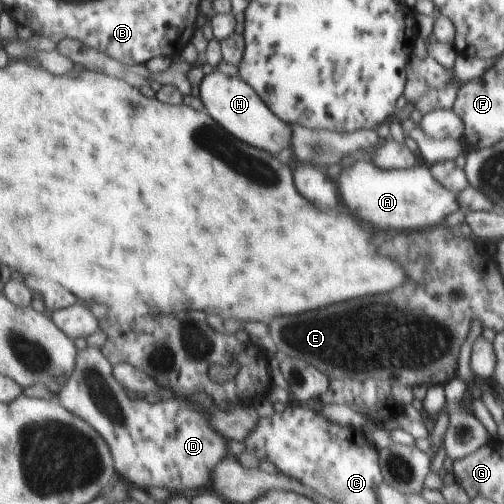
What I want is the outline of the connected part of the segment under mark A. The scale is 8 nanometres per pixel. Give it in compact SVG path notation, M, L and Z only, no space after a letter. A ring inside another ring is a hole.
M363 160L353 162L344 166L341 170L343 176L339 178L339 190L347 202L347 206L351 208L351 212L355 216L359 216L361 220L365 218L365 222L369 222L371 226L375 226L377 230L421 230L421 228L433 228L435 225L443 224L443 218L455 210L459 210L458 195L453 194L450 190L445 190L437 180L433 180L429 167L418 166L417 164L405 169L381 170L377 166L373 166L373 162L365 162Z

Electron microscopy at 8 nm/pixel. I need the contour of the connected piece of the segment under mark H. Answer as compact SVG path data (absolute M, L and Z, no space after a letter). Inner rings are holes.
M208 69L199 84L198 96L208 113L239 140L271 154L279 154L293 146L293 128L263 102L261 95L246 79Z

